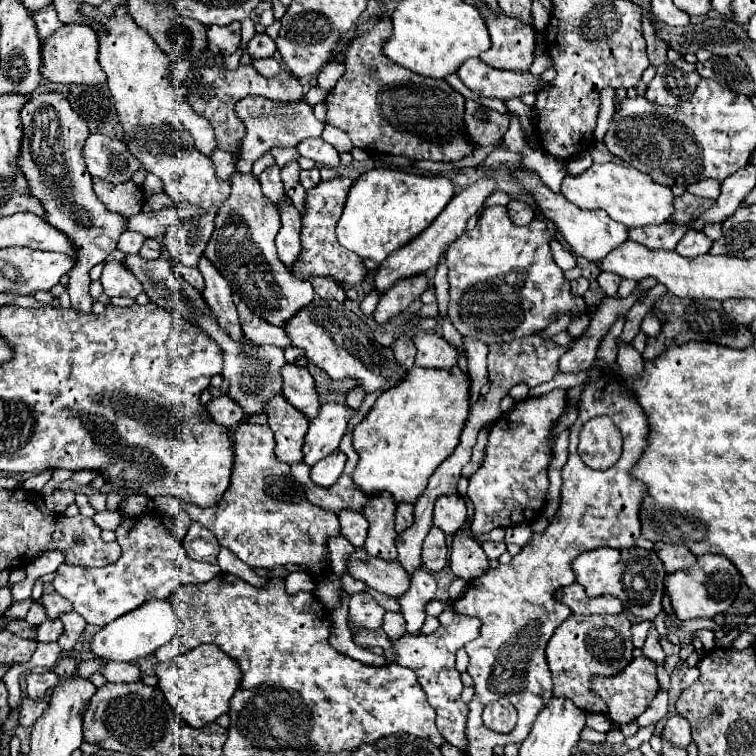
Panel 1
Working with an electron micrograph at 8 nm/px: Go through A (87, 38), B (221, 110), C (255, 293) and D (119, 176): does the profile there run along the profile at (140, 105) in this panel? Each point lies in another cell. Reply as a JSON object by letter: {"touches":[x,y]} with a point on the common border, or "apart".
{"A":{"touches":[97,53]},"B":{"touches":[178,92]},"C":{"touches":[215,216]},"D":{"touches":[132,153]}}

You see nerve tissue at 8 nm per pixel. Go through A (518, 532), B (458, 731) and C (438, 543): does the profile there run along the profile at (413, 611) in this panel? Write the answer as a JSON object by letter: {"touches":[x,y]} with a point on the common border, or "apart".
{"A":"apart","B":{"touches":[414,634]},"C":{"touches":[426,570]}}

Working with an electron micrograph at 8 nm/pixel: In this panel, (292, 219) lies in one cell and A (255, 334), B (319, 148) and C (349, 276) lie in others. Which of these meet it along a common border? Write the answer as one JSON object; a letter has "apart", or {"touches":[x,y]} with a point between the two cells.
{"A":"apart","B":"apart","C":{"touches":[300,243]}}

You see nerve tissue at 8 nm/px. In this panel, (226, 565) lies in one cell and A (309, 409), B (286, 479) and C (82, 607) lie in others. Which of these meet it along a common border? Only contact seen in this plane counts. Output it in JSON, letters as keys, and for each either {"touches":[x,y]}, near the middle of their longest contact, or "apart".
{"A":"apart","B":{"touches":[237,556]},"C":{"touches":[219,566]}}

